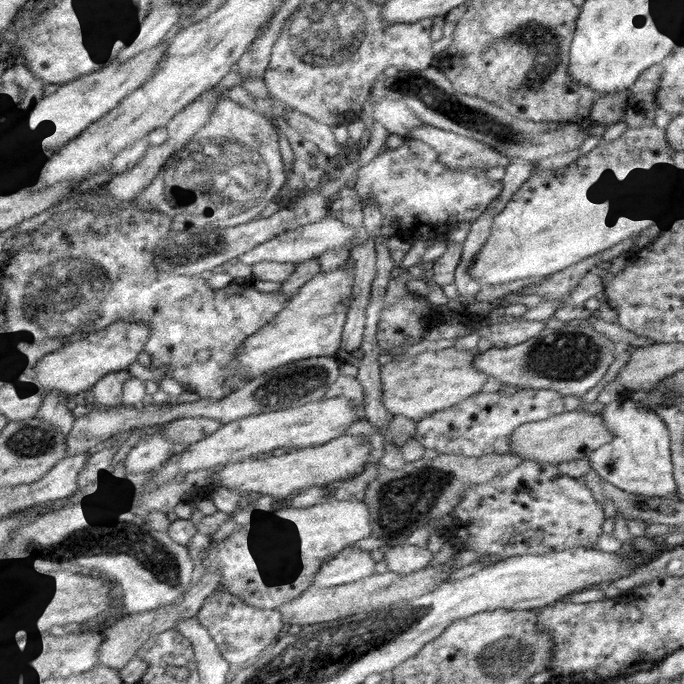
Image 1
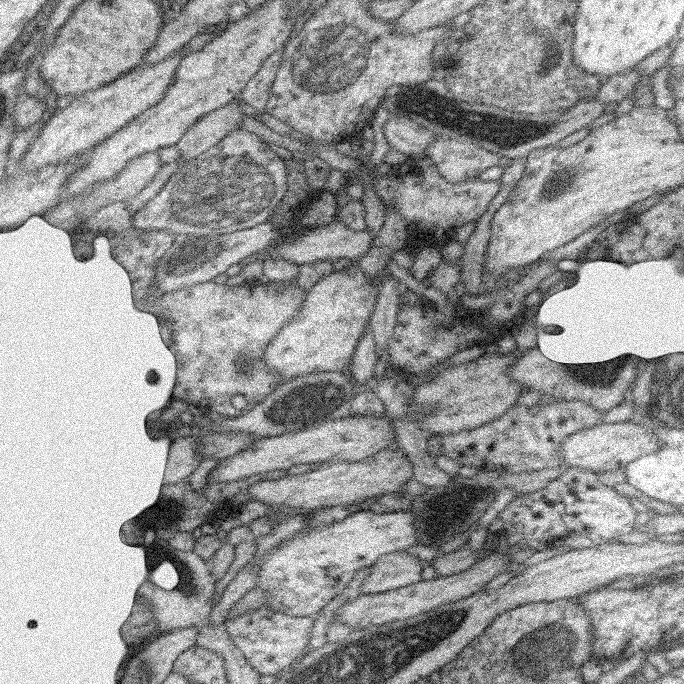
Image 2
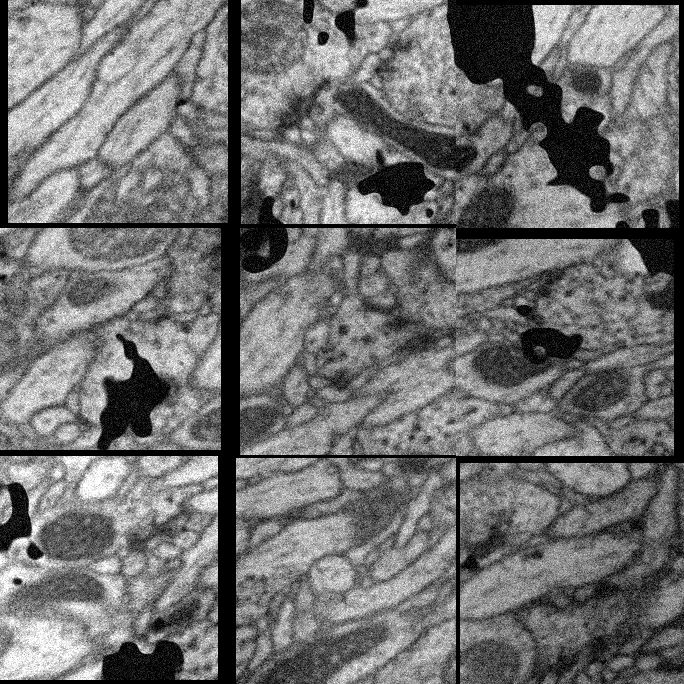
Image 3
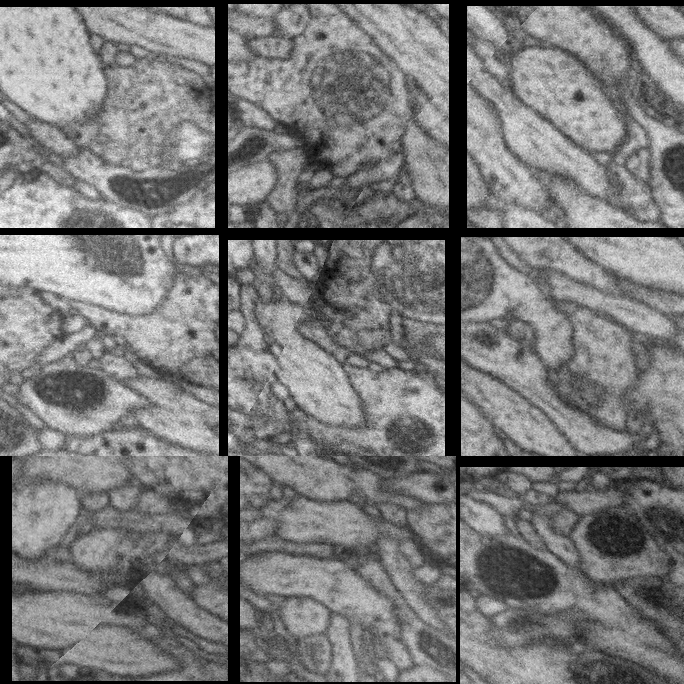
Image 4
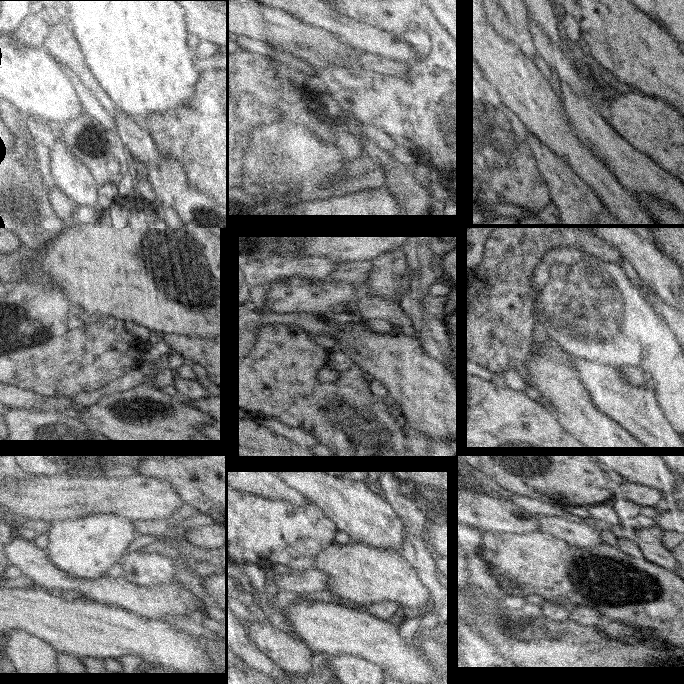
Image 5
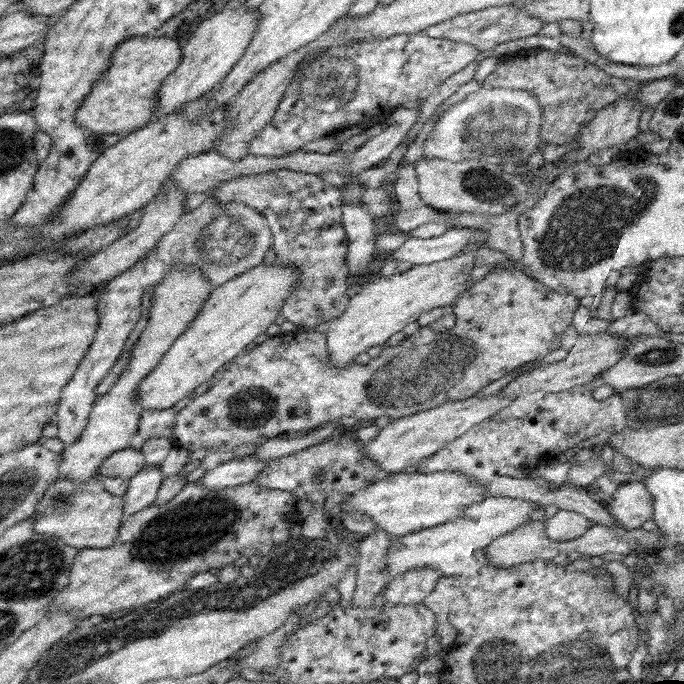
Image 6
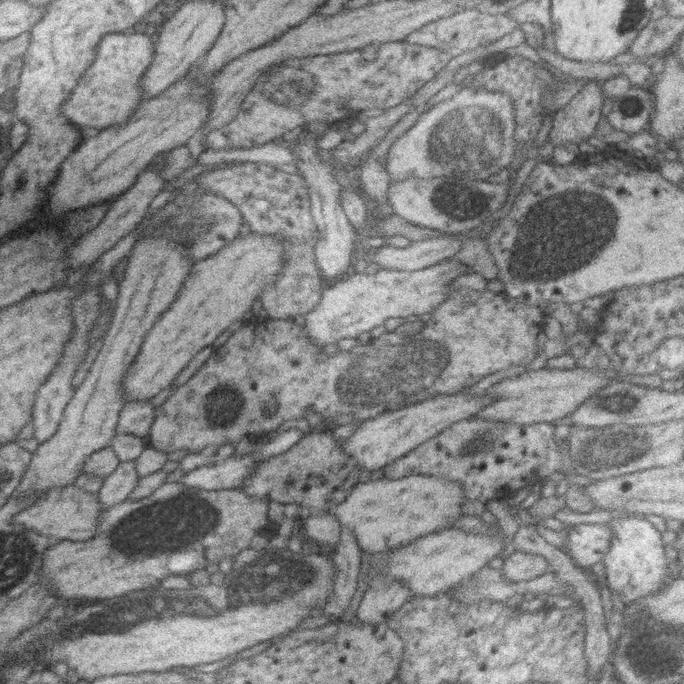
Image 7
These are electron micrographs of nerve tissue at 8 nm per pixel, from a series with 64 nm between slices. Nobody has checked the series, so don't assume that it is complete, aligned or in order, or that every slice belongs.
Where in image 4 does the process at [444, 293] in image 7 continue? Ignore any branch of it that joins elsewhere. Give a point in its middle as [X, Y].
[317, 383]

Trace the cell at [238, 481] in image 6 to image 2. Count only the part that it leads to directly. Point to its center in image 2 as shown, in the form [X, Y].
[177, 464]

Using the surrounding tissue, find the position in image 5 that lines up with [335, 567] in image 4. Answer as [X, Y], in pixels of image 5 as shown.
[394, 632]

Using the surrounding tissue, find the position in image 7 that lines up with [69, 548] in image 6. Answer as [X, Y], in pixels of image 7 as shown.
[36, 541]

